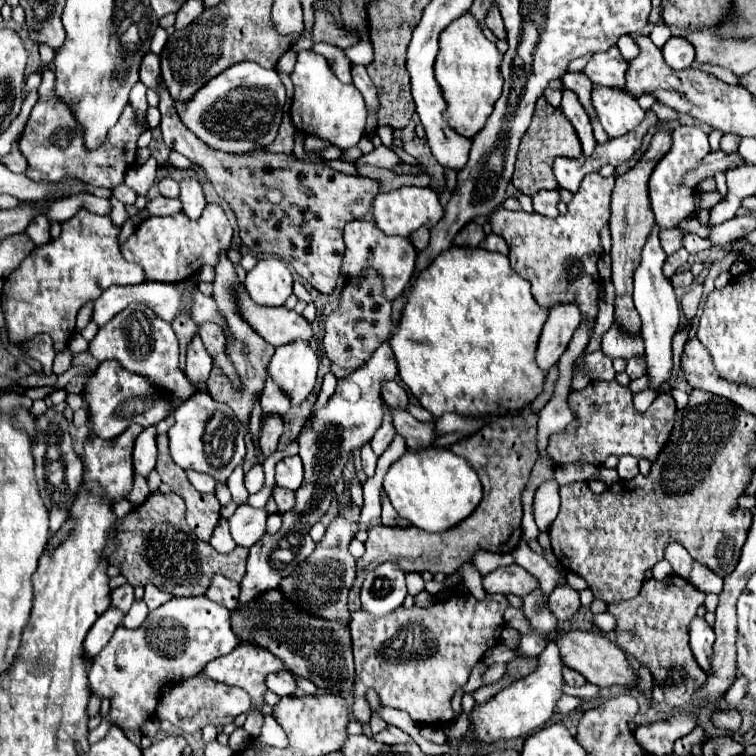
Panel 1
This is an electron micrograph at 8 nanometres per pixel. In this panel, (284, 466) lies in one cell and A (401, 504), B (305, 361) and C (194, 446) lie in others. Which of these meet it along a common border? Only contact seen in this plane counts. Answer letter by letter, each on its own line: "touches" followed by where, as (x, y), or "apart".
A: apart
B: apart
C: apart

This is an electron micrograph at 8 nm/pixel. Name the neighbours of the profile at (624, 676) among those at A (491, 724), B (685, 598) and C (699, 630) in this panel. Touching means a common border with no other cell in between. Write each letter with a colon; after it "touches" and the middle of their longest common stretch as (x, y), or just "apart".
A: touches (559, 653)
B: touches (619, 646)
C: apart

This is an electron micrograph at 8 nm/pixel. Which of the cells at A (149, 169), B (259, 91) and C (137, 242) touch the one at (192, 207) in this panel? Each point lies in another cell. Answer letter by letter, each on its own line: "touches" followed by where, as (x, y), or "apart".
A: apart
B: apart
C: touches (193, 219)

